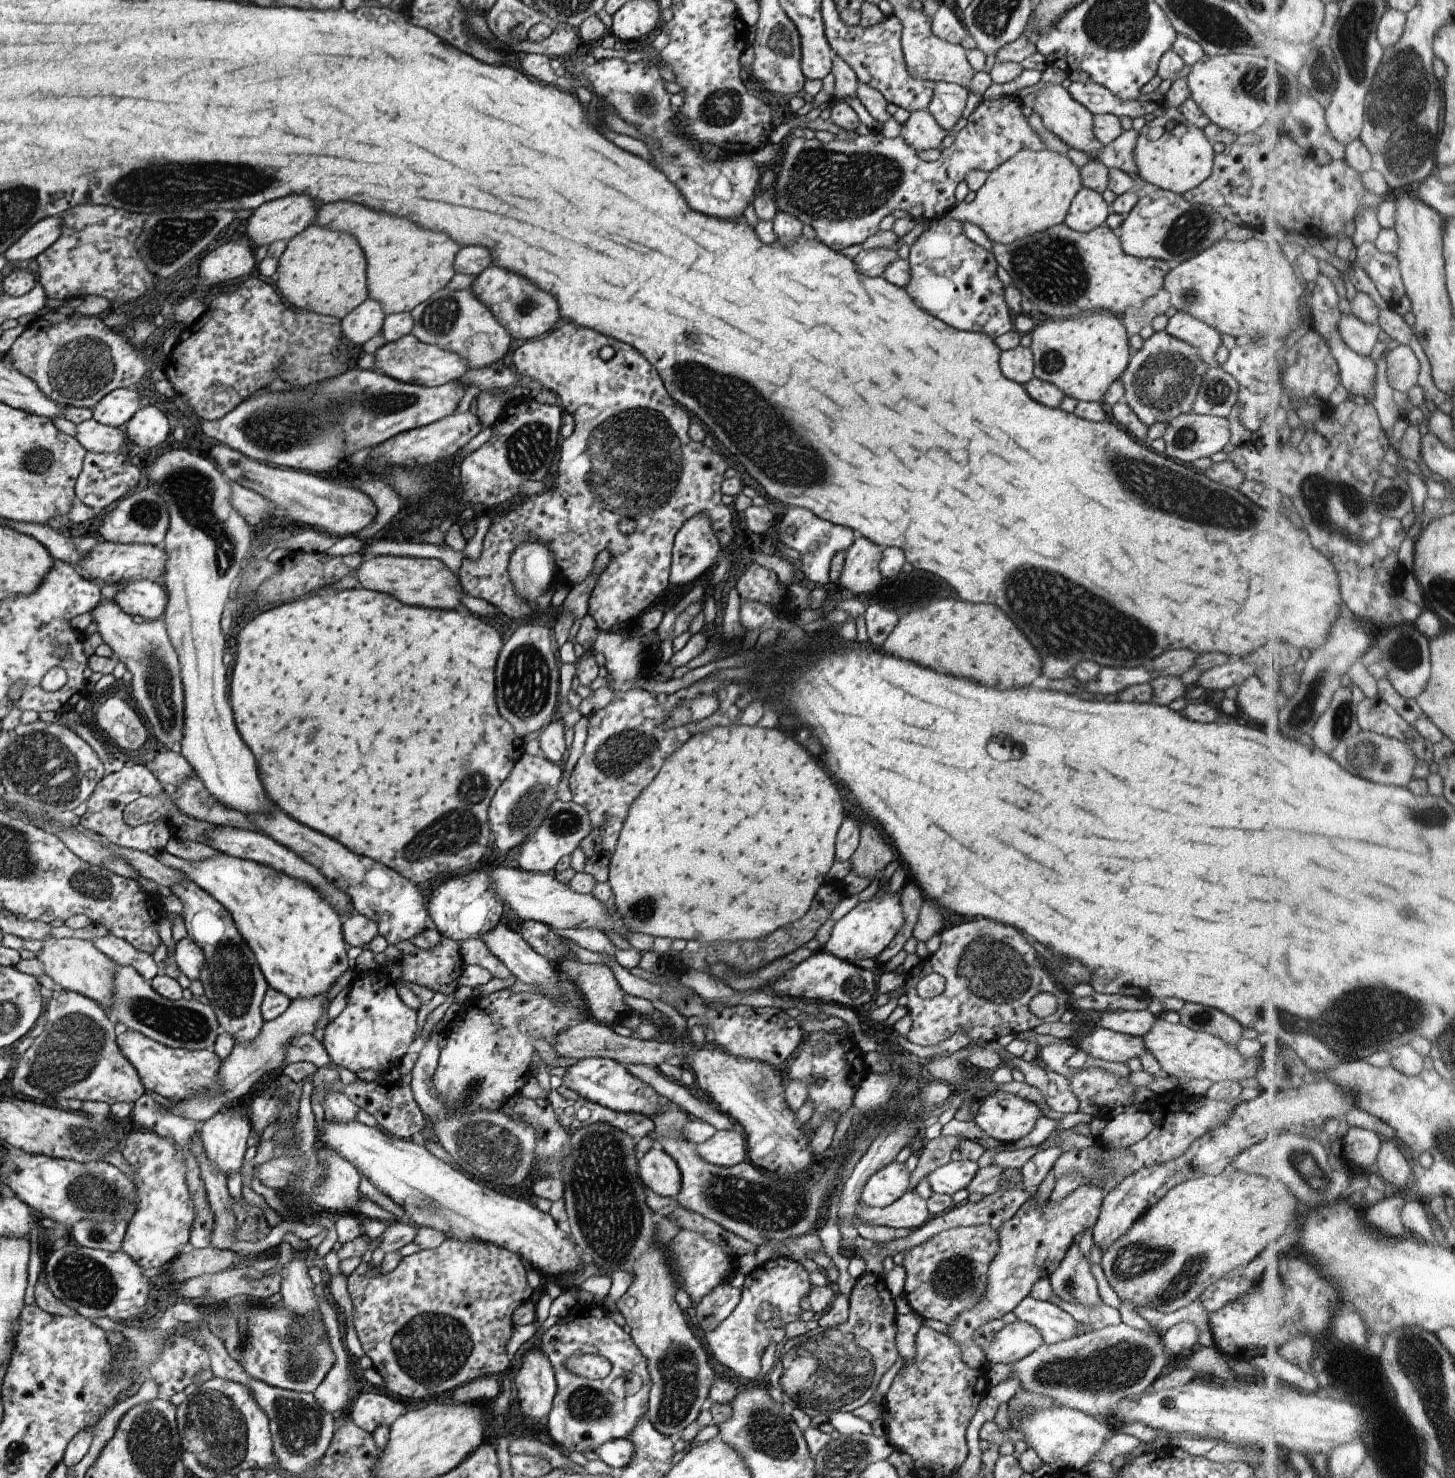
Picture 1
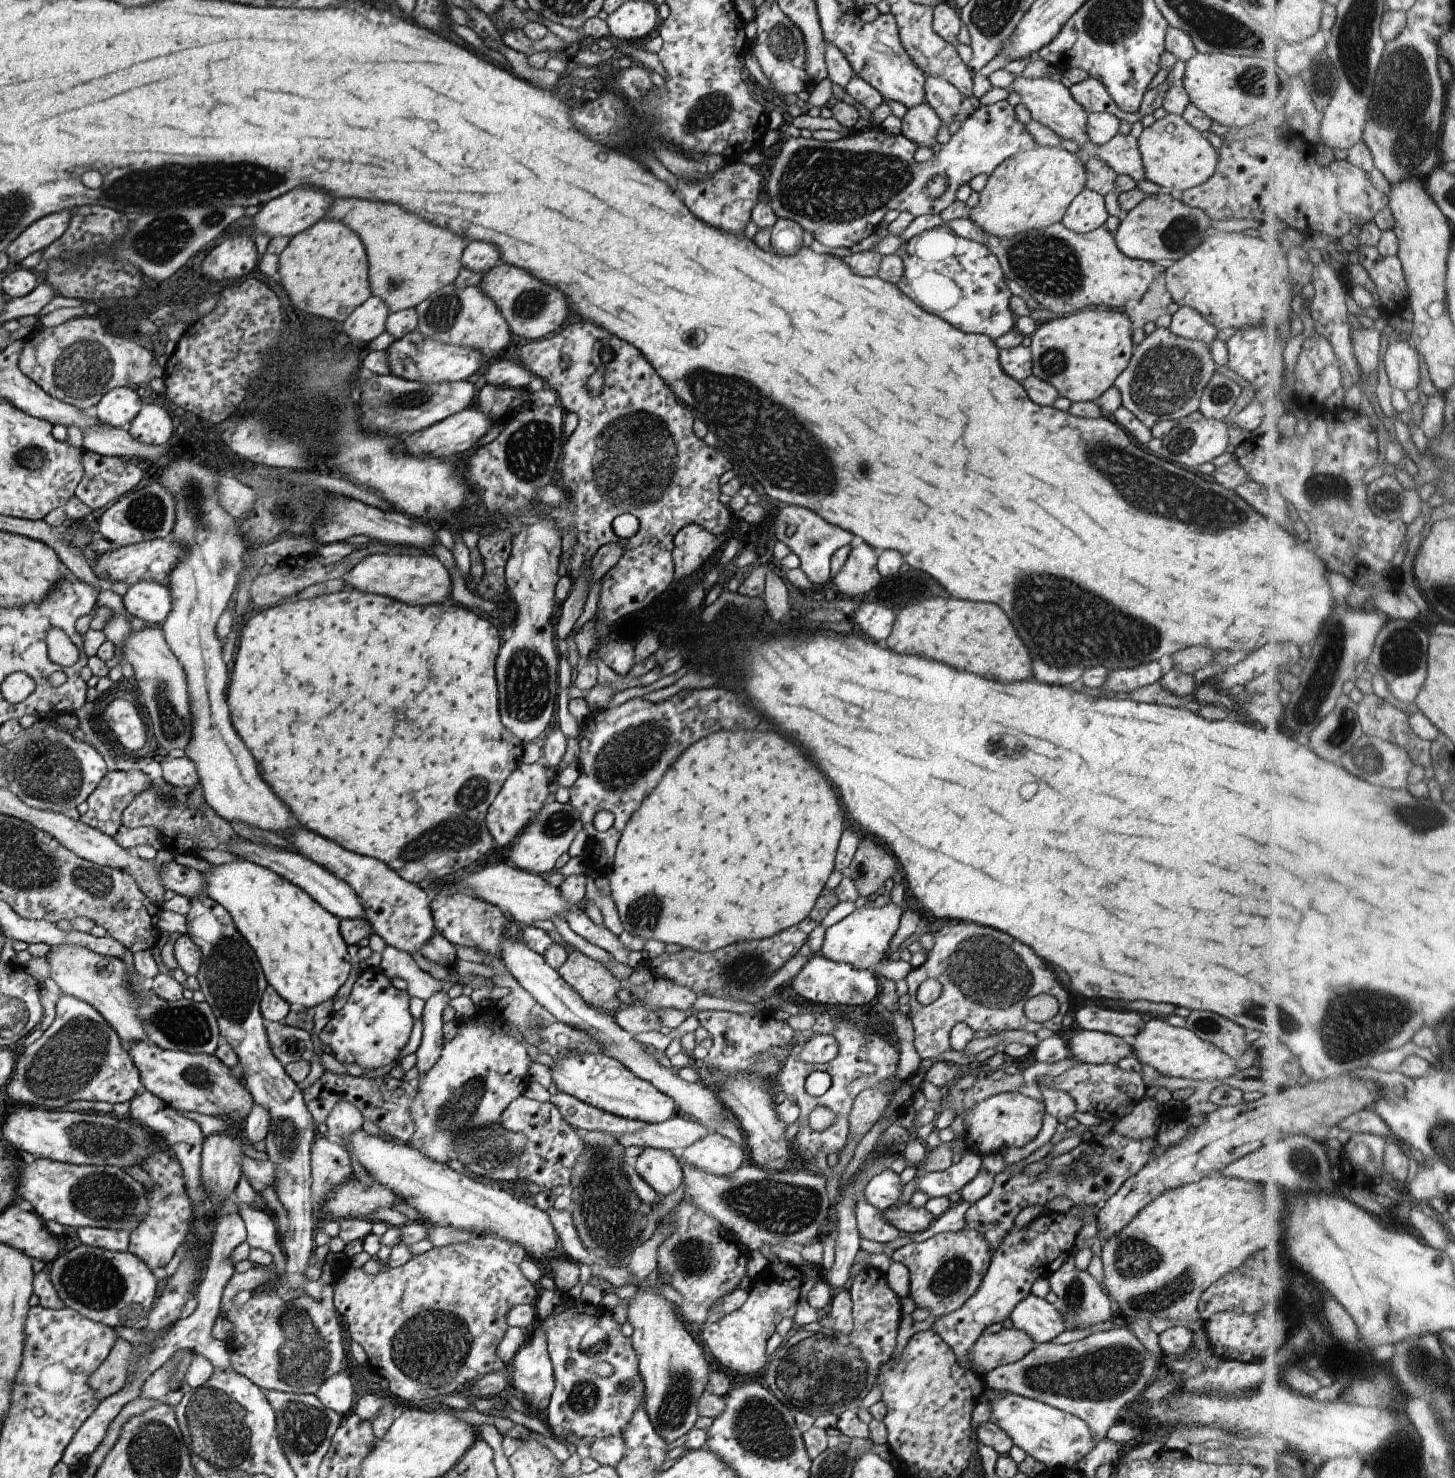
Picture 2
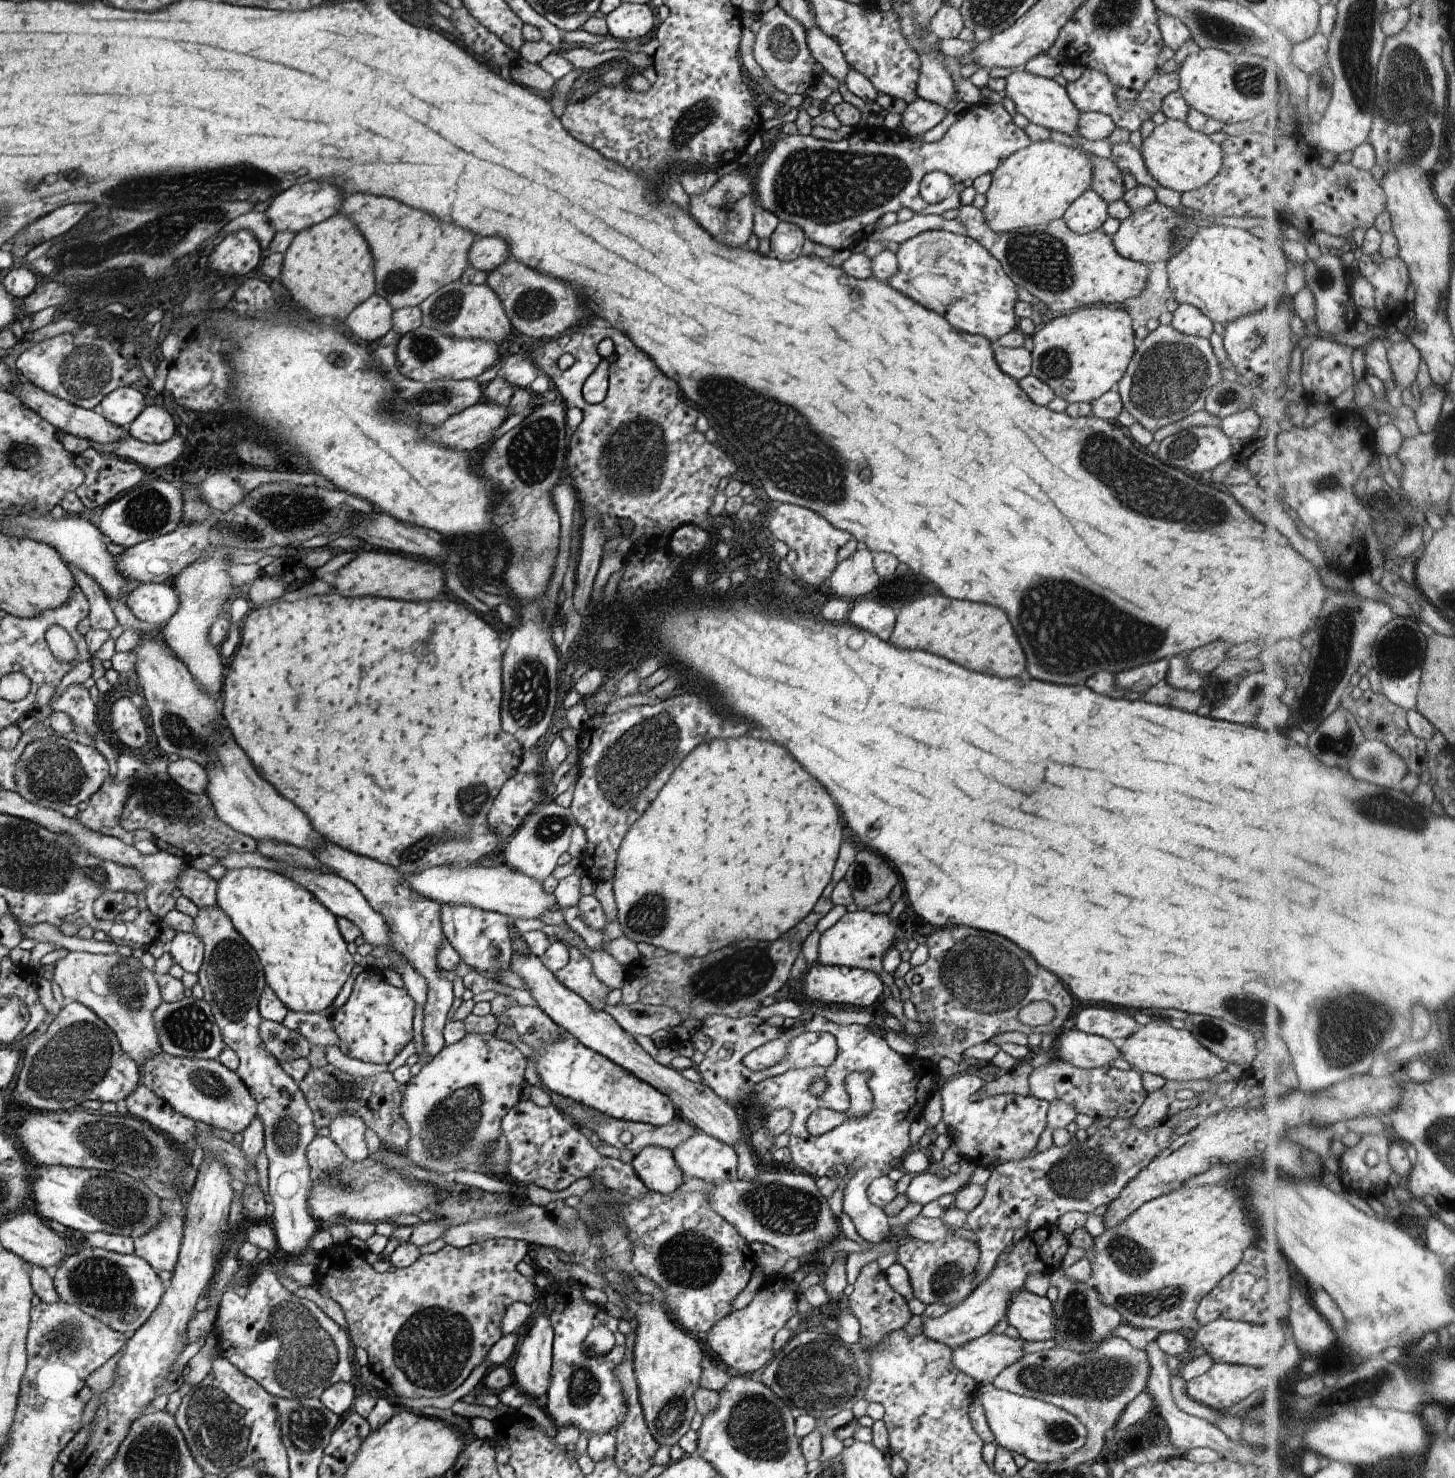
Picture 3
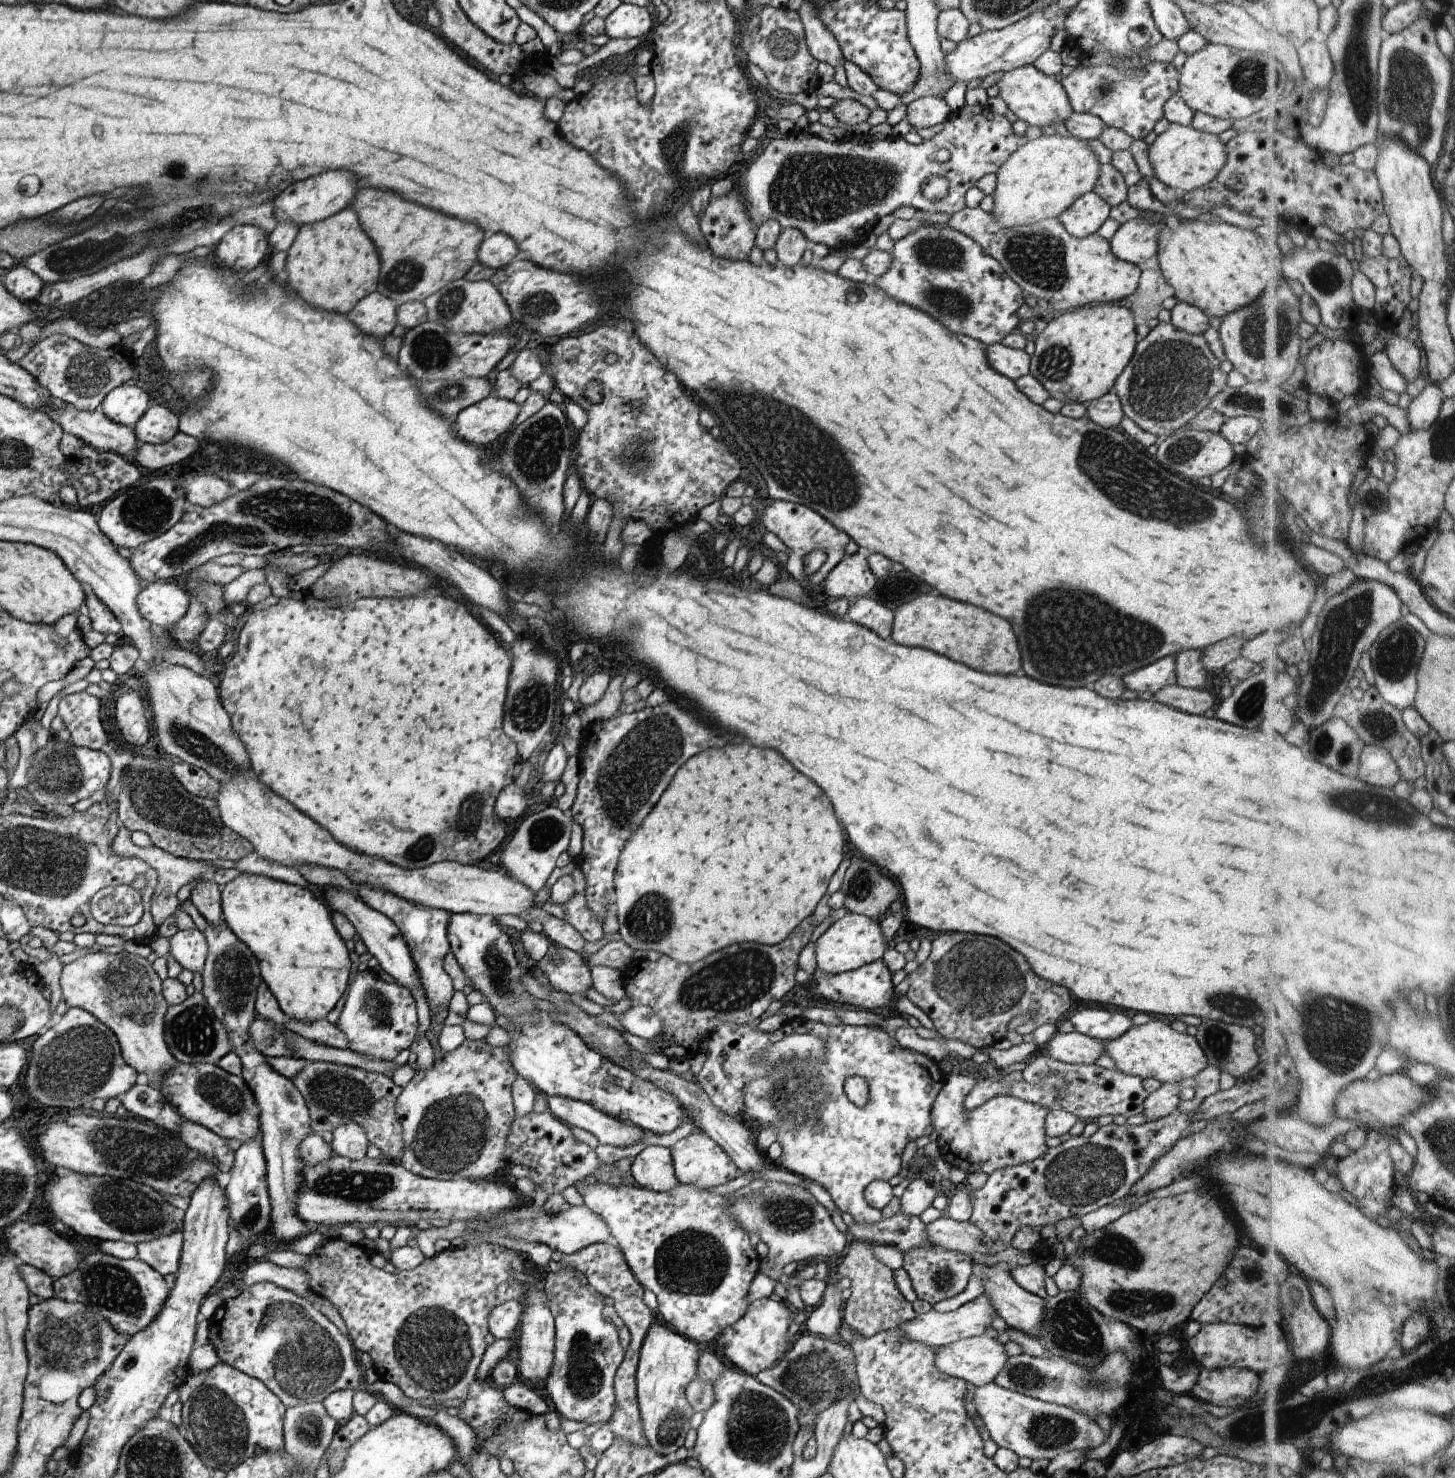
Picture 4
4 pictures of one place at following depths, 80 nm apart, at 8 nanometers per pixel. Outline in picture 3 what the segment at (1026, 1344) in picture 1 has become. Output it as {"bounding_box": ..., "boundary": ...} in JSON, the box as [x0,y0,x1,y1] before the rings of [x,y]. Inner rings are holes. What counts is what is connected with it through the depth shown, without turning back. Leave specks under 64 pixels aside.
{"bounding_box":[951,1333,1025,1387],"boundary":[[[987,1333],[954,1349],[951,1362],[953,1367],[975,1381],[978,1387],[991,1385],[1004,1368],[1020,1360],[1025,1354],[1023,1347],[1024,1341],[1020,1337],[1010,1338],[1006,1334]]]}

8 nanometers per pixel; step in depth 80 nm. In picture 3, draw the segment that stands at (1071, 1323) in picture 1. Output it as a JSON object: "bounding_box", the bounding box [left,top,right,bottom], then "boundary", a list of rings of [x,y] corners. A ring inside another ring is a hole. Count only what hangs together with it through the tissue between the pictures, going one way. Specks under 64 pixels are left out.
{"bounding_box":[1005,1290,1055,1342],"boundary":[[[1026,1290],[1013,1297],[1005,1321],[1018,1331],[1023,1341],[1045,1342],[1055,1336],[1053,1302],[1046,1297],[1035,1296]]]}

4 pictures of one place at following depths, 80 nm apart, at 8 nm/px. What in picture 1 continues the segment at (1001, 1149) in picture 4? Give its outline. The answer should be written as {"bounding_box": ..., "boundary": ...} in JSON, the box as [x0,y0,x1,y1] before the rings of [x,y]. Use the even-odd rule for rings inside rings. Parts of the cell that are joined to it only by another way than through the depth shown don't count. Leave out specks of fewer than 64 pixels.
{"bounding_box":[972,1090,1040,1145],"boundary":[[[998,1090],[977,1104],[972,1120],[985,1135],[1009,1145],[1028,1135],[1040,1116],[1034,1102]]]}

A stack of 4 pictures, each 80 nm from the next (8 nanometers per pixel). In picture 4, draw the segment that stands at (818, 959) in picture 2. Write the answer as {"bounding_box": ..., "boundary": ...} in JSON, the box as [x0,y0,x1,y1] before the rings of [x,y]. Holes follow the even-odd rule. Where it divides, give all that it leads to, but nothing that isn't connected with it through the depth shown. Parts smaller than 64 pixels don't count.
{"bounding_box":[812,959,899,1009],"boundary":[[[878,959],[853,971],[841,973],[827,973],[816,968],[812,979],[815,982],[814,992],[816,992],[816,996],[820,996],[824,1000],[840,1002],[840,1004],[852,1004],[858,1008],[875,1009],[880,1006],[887,1006],[891,999],[896,1000],[896,997],[899,996],[894,991],[892,976],[893,974],[886,968],[884,961]]]}

